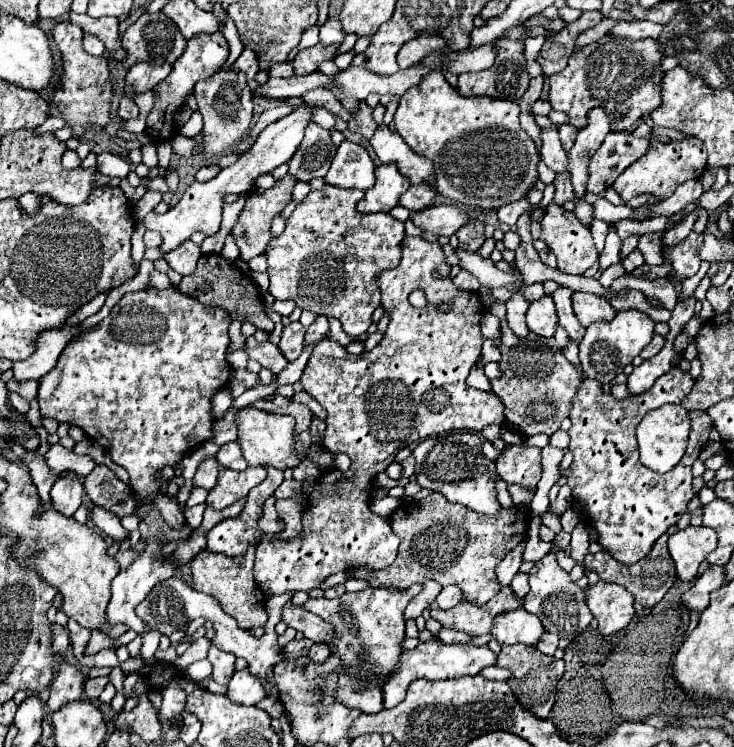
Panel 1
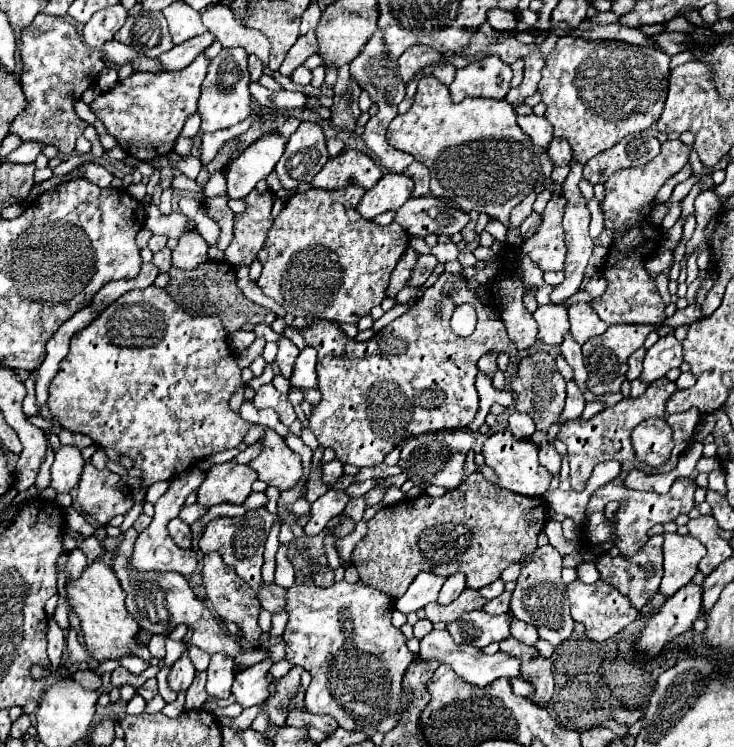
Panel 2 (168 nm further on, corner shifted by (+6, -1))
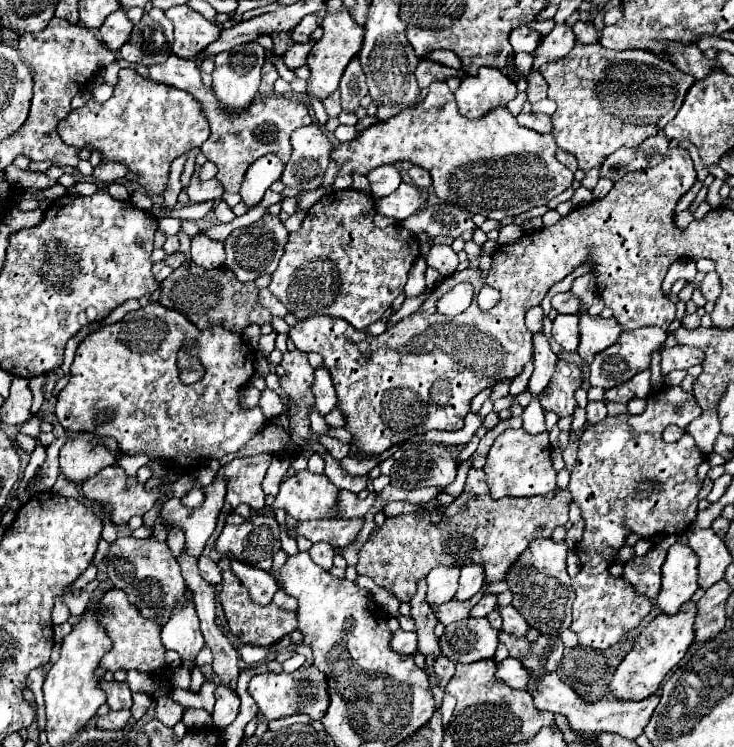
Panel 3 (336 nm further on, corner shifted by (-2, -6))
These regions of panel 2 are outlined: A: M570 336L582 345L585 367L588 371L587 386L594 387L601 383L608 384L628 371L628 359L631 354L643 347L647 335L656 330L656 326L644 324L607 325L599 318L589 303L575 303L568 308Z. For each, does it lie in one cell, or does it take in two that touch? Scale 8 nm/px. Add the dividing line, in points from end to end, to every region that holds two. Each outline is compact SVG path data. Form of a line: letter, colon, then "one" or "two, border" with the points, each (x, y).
A: two, border (609, 326), (605, 332), (592, 336), (582, 346)

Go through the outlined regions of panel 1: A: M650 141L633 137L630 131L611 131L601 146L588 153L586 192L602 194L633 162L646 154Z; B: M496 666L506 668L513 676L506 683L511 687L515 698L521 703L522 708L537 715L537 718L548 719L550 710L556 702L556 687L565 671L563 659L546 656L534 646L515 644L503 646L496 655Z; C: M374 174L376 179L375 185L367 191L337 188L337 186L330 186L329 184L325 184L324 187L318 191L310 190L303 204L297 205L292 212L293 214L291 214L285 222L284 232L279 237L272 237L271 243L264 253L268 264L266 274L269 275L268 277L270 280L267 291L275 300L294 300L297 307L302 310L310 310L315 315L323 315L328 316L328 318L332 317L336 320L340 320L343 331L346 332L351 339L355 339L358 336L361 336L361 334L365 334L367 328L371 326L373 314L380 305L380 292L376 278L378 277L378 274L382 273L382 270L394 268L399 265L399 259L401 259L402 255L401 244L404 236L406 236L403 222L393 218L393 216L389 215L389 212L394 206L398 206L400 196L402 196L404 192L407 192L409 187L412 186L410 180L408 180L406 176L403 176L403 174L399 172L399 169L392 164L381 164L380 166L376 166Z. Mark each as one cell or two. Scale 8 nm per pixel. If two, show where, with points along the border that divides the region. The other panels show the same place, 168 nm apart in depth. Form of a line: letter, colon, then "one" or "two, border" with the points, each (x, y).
A: one
B: one
C: two, border (365, 191), (355, 205), (360, 212), (388, 213)

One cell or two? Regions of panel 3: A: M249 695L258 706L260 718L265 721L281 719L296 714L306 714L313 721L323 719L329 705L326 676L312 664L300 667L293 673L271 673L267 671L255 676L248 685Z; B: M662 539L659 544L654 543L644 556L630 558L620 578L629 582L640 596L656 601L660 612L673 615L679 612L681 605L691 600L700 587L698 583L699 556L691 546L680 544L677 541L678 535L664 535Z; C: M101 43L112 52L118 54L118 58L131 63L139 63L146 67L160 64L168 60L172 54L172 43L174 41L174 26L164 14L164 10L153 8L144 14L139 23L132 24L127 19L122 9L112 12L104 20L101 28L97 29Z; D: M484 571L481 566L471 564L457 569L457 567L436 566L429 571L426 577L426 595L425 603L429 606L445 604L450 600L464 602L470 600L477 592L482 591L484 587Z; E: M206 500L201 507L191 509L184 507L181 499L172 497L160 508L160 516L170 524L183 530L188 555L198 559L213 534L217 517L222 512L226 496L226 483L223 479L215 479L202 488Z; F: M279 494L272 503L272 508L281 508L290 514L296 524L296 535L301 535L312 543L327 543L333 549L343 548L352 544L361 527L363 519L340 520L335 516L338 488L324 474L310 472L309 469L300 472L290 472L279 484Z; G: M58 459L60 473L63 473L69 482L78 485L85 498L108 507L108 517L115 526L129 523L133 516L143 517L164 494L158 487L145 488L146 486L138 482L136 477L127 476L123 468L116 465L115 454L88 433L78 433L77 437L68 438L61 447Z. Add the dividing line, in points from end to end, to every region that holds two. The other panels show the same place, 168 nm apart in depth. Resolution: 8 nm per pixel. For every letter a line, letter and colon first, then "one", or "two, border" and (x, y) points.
A: one
B: two, border (677, 542), (668, 549), (664, 557), (661, 567), (661, 587), (656, 600)
C: two, border (134, 25), (129, 37), (121, 45), (118, 54)
D: two, border (460, 569), (457, 584), (454, 598)
E: one
F: two, border (334, 516), (315, 518), (297, 521)
G: two, border (115, 465), (111, 464), (102, 467), (79, 486)

